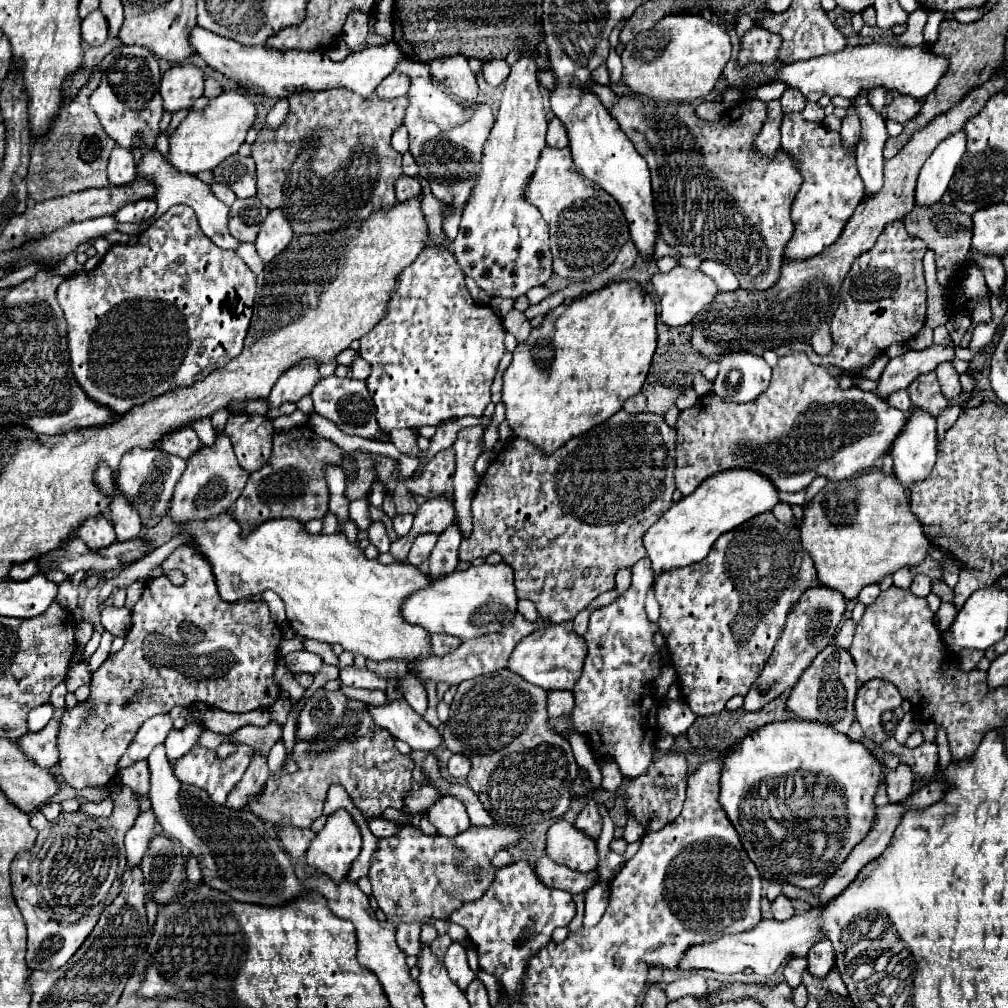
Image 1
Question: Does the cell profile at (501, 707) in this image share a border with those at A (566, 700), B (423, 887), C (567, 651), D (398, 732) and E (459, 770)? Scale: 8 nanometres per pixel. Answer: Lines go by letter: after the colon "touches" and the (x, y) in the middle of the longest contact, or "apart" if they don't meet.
A: touches (546, 706)
B: touches (504, 824)
C: touches (527, 680)
D: touches (441, 735)
E: touches (469, 761)

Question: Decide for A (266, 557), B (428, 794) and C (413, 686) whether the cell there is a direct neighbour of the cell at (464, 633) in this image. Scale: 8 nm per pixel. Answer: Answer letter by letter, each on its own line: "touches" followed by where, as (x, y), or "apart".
A: touches (402, 613)
B: apart
C: apart

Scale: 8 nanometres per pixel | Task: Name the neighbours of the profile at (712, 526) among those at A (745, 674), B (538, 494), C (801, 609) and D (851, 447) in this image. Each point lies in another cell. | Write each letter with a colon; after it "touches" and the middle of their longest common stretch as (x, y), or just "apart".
A: touches (713, 544)
B: touches (651, 526)
C: apart
D: touches (737, 468)

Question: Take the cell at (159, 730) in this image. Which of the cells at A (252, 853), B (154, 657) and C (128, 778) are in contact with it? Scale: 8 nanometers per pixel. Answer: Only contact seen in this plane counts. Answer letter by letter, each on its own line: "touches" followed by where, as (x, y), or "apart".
A: touches (153, 748)
B: touches (135, 734)
C: touches (132, 763)

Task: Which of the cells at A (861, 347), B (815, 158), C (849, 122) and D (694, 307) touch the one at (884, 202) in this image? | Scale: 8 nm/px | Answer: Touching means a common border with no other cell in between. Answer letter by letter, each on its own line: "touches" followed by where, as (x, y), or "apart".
A: touches (840, 289)
B: touches (833, 242)
C: apart
D: touches (704, 307)

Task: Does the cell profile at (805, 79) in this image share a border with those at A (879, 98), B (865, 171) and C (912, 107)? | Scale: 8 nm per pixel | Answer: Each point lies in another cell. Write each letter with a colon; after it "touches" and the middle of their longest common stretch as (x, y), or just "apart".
A: touches (879, 87)
B: touches (859, 95)
C: touches (910, 96)

